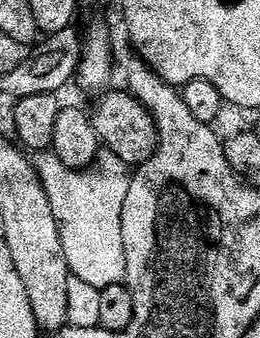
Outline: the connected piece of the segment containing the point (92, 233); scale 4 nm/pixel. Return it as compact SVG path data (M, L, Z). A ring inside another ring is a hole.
M50 150L37 153L32 163L58 223L70 275L98 289L123 283L126 279L126 259L122 211L124 198L128 198L131 165L120 162L116 154L105 150L99 151L90 167L81 170L65 168Z

